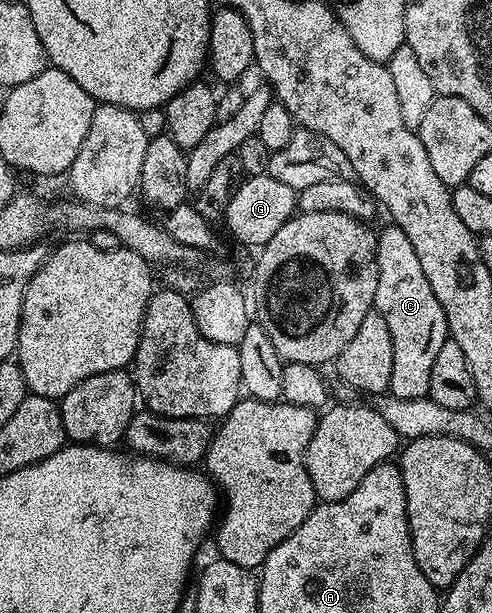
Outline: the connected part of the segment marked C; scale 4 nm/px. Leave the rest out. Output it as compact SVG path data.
M397 225L387 227L377 234L377 296L374 309L385 316L389 336L393 336L393 376L389 387L393 398L425 398L431 393L429 376L433 376L433 360L441 352L441 344L449 340L445 312L425 280L421 260L409 244L409 236Z

